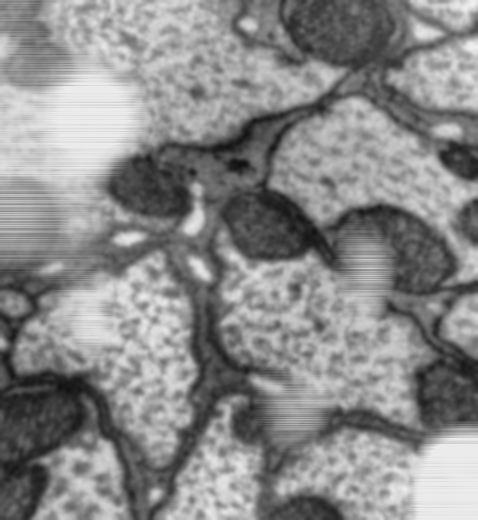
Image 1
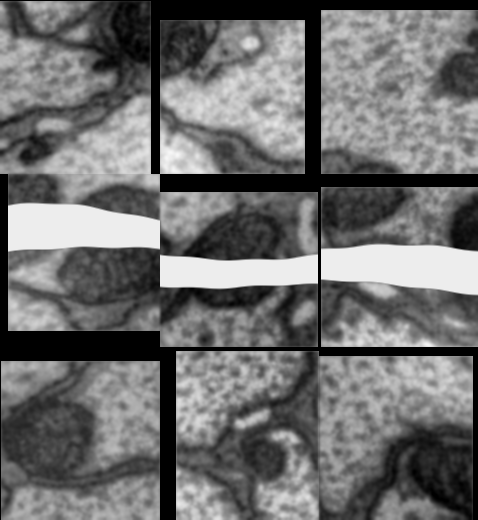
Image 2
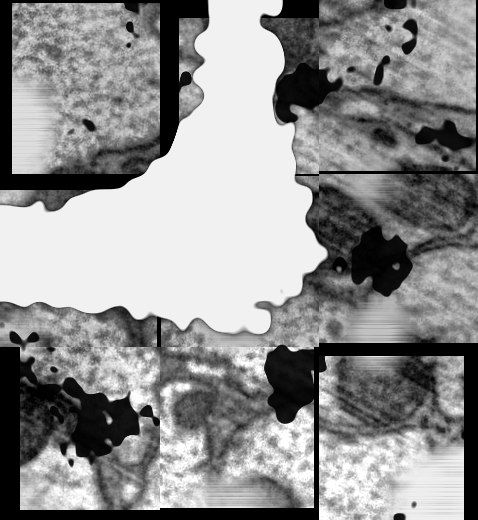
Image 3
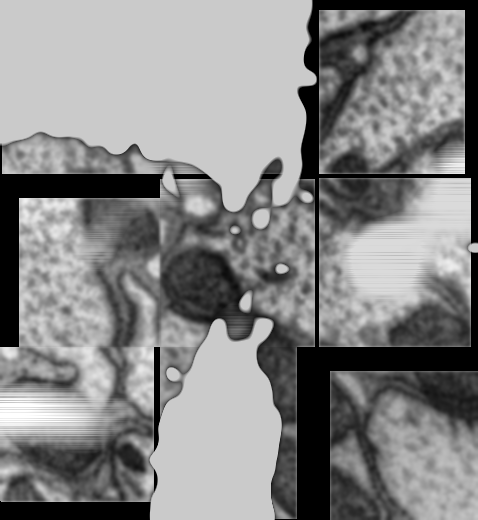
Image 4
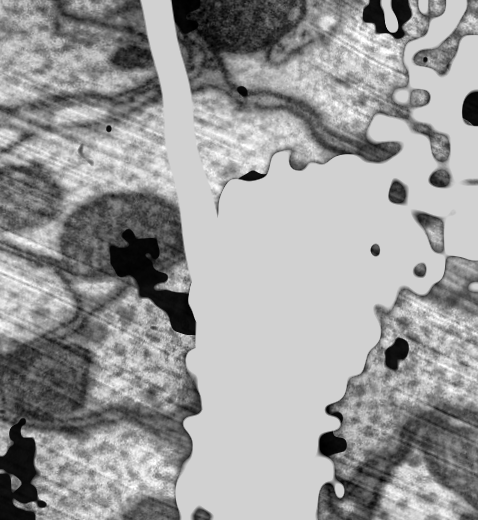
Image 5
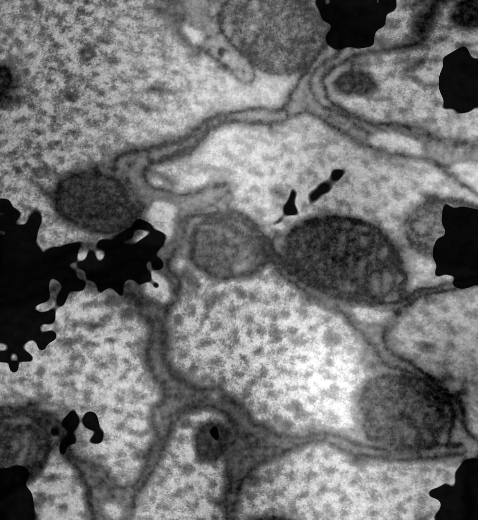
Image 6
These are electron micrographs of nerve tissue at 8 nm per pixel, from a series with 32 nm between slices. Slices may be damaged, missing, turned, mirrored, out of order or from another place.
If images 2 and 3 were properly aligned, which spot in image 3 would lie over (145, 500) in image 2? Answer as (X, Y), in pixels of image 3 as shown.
(303, 430)

